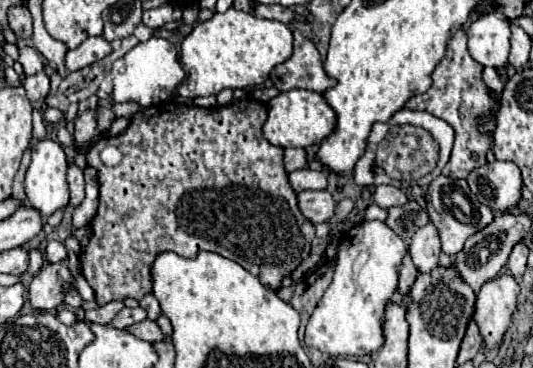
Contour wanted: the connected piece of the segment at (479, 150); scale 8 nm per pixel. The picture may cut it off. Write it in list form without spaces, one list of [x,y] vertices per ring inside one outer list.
[[[458,29],[456,35],[448,41],[446,55],[440,61],[440,65],[436,67],[432,79],[434,79],[432,87],[426,93],[410,97],[406,101],[406,109],[426,111],[426,113],[430,113],[438,119],[444,119],[448,125],[452,125],[452,129],[456,133],[456,139],[454,139],[450,161],[446,163],[442,173],[446,177],[452,177],[452,179],[466,179],[472,169],[476,169],[480,165],[486,165],[486,151],[490,149],[492,139],[478,131],[476,121],[482,113],[488,113],[496,105],[490,99],[490,89],[482,81],[482,65],[476,63],[468,53],[464,29]]]

